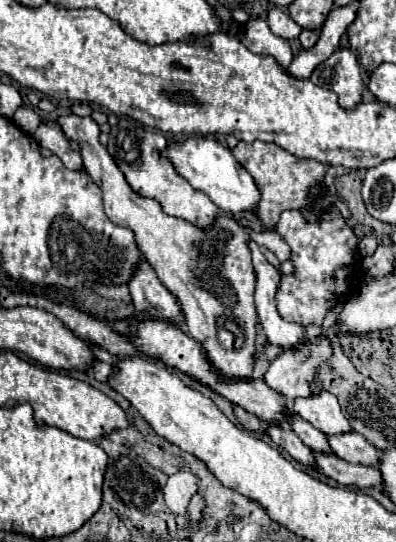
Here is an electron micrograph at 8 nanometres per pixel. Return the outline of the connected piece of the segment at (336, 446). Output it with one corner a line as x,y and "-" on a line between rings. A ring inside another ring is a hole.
357,432
331,434
331,436
327,436
327,442
329,442
331,450
337,456
341,456
343,460
349,460
353,464
373,464
373,466
377,466
377,448
371,446

